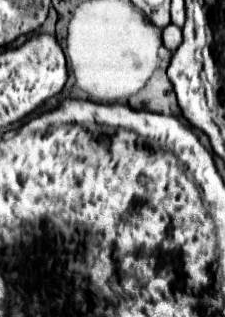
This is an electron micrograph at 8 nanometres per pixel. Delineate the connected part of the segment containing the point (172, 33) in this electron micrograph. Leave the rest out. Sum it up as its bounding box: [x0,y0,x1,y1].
[163,23,181,51]

